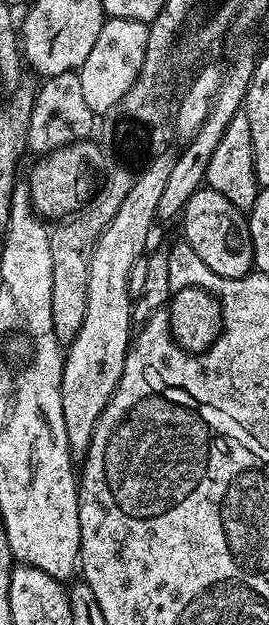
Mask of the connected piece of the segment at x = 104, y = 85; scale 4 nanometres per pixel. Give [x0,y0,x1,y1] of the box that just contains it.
[78,18,149,115]

